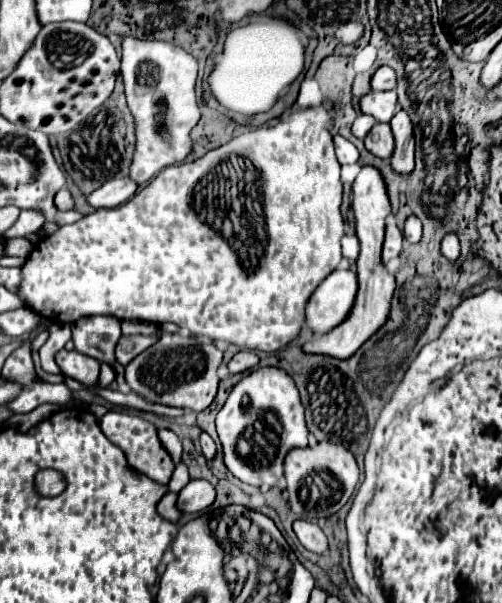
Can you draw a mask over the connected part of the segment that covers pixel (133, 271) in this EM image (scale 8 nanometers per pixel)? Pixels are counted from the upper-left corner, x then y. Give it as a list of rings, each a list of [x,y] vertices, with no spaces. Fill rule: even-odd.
[[[320,103],[316,107],[300,107],[292,105],[290,113],[280,119],[276,125],[262,127],[264,131],[260,133],[258,129],[244,133],[230,141],[228,145],[222,145],[204,157],[192,163],[182,163],[182,165],[172,165],[166,167],[164,171],[158,173],[140,193],[136,193],[132,199],[122,203],[120,207],[114,209],[98,209],[90,215],[86,215],[82,221],[76,221],[72,225],[60,227],[54,235],[44,237],[30,253],[28,261],[22,267],[22,281],[16,291],[24,307],[36,311],[38,315],[46,317],[48,321],[58,321],[58,323],[74,323],[82,317],[90,315],[112,315],[118,317],[120,321],[124,319],[140,319],[140,321],[150,321],[150,323],[176,323],[182,329],[188,329],[192,335],[204,335],[210,339],[224,339],[236,347],[244,349],[258,349],[258,351],[268,351],[274,353],[282,347],[286,347],[300,331],[304,325],[304,307],[306,301],[310,299],[310,293],[318,287],[318,281],[322,281],[326,275],[330,275],[340,259],[340,239],[344,235],[344,217],[340,213],[340,203],[342,203],[342,183],[340,183],[340,163],[334,155],[334,141],[332,133],[328,129],[328,123],[332,121],[332,105],[330,103]],[[236,217],[242,221],[246,231],[236,231]]]

